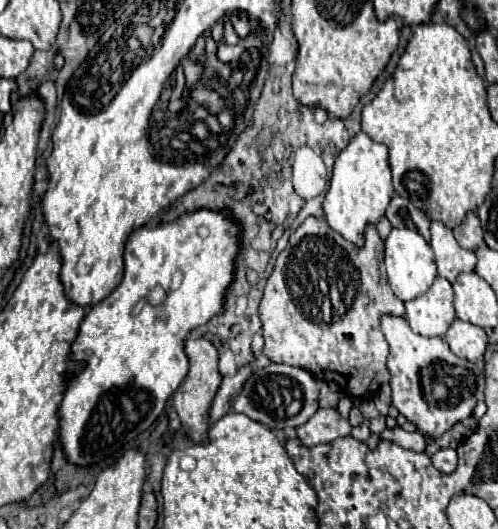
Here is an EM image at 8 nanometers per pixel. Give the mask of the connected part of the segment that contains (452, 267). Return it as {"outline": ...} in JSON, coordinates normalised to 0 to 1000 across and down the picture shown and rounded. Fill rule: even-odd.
{"outline":[[[865,420],[865,469],[873,476],[882,522],[902,533],[914,533],[926,514],[946,514],[958,499],[954,476],[926,469],[890,420]]]}

